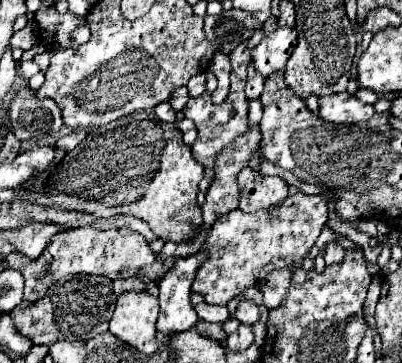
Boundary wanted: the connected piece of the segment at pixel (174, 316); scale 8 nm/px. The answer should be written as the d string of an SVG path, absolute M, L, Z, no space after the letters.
M199 253L191 257L179 257L173 269L163 277L163 281L159 281L159 303L161 303L159 321L169 323L169 335L187 331L197 321L197 313L189 297L191 297L191 283L201 263L203 255Z

